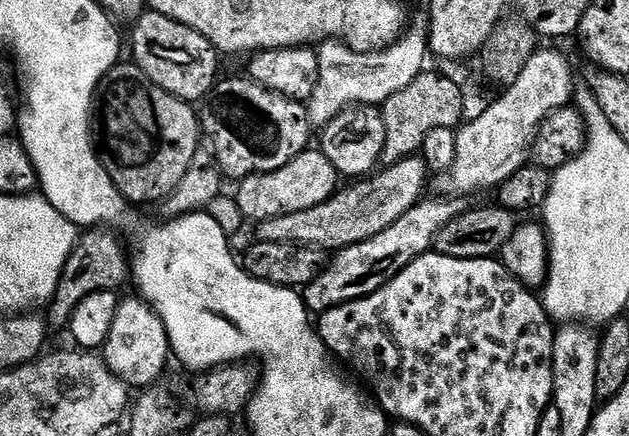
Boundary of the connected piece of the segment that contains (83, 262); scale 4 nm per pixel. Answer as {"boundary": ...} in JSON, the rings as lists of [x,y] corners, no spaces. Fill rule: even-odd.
{"boundary":[[[90,229],[79,238],[78,244],[74,246],[74,252],[68,257],[64,265],[64,273],[60,277],[60,285],[56,289],[54,298],[48,304],[48,319],[51,324],[65,328],[74,315],[76,305],[84,301],[97,291],[118,291],[121,283],[128,279],[132,267],[126,263],[126,251],[122,243],[113,235],[110,229]]]}

